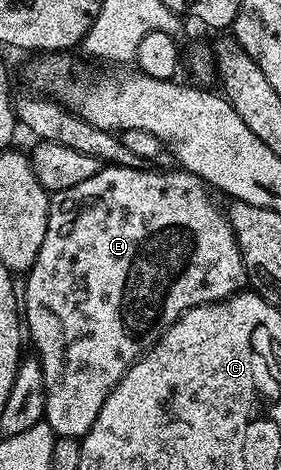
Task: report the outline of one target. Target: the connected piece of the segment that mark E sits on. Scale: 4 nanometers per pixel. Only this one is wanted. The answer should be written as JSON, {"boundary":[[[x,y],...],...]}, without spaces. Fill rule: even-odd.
{"boundary":[[[105,165],[97,174],[90,176],[90,180],[74,184],[74,188],[57,190],[49,197],[46,240],[42,240],[42,248],[38,248],[38,256],[32,269],[27,271],[28,283],[22,286],[22,318],[26,323],[27,337],[29,334],[36,345],[35,357],[39,358],[42,364],[46,388],[44,421],[48,423],[57,439],[83,439],[84,435],[90,432],[94,420],[98,420],[98,412],[102,412],[102,404],[106,404],[106,396],[110,396],[118,380],[122,380],[122,376],[139,360],[140,355],[154,345],[186,311],[207,302],[220,302],[223,298],[229,298],[231,294],[239,294],[245,289],[244,282],[249,281],[240,245],[234,236],[232,226],[228,223],[227,213],[212,203],[213,195],[198,175],[183,168],[175,169],[143,170]]]}

